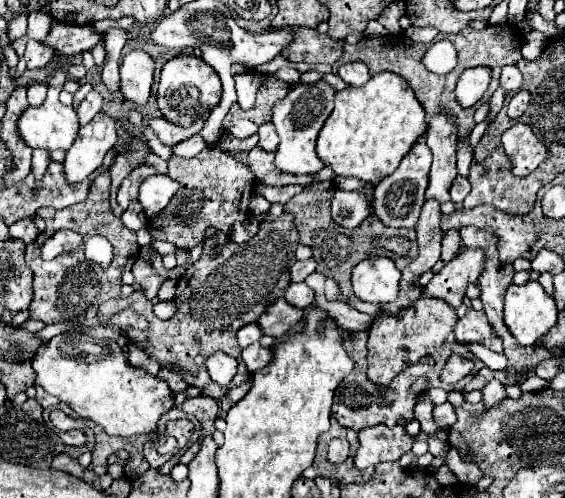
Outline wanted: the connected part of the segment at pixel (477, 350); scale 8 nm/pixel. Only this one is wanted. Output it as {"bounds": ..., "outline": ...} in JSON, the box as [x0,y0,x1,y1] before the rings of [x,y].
{"bounds":[467,344,507,370],"outline":[[[469,344],[467,348],[469,348],[469,352],[475,354],[487,368],[491,368],[491,370],[503,370],[503,368],[507,368],[507,358],[505,358],[503,354],[495,354],[493,350],[489,350],[489,348],[483,346],[483,344]]]}

